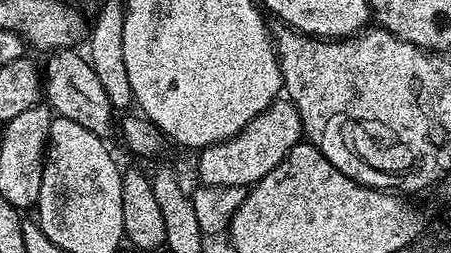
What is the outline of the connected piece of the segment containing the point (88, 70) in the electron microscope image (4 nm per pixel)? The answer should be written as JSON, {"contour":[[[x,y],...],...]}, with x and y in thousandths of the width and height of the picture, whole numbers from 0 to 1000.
{"contour":[[[164,190],[126,194],[111,213],[104,261],[93,261],[91,304],[100,324],[100,399],[122,462],[162,470],[162,486],[180,486],[188,518],[206,518],[206,534],[237,549],[251,526],[251,478],[246,494],[246,451],[251,427],[231,344],[215,312],[202,245],[180,206]]]}

